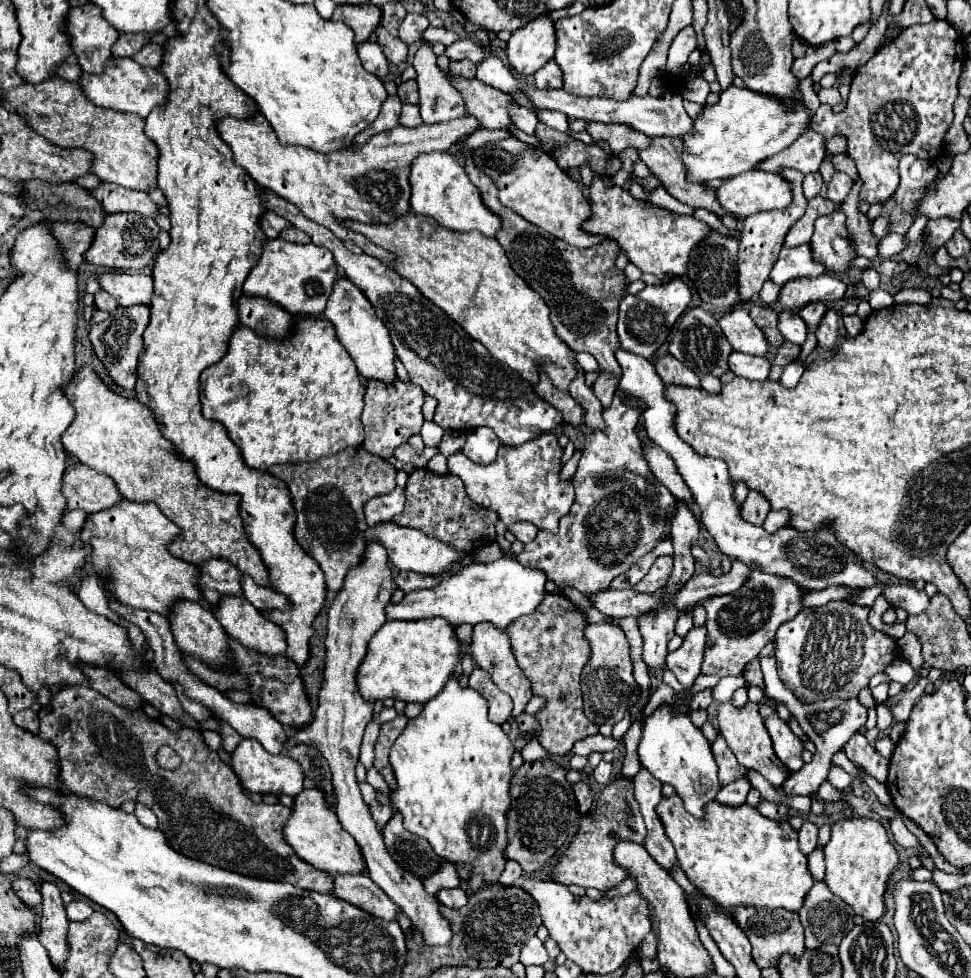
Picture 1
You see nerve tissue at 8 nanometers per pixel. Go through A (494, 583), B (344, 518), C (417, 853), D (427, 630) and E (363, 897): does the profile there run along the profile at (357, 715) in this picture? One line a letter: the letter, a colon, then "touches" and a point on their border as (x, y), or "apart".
A: touches (385, 611)
B: touches (352, 568)
C: touches (396, 861)
D: touches (360, 664)
E: touches (384, 892)

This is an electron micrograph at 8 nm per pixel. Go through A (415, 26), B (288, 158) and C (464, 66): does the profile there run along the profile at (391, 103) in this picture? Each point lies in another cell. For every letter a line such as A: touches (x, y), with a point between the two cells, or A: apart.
A: apart
B: touches (374, 135)
C: apart

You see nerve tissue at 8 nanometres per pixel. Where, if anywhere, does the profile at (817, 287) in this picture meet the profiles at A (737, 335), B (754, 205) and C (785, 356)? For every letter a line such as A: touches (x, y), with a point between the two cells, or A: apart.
A: apart
B: apart
C: apart

